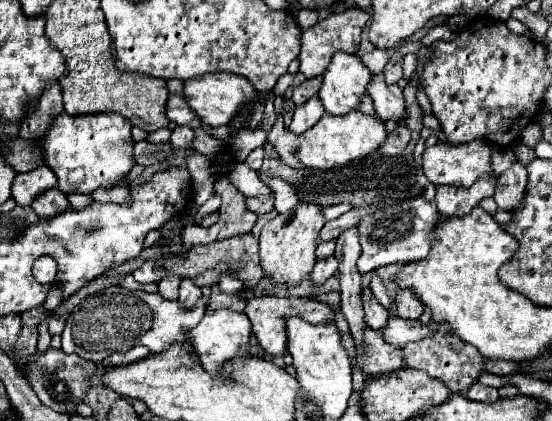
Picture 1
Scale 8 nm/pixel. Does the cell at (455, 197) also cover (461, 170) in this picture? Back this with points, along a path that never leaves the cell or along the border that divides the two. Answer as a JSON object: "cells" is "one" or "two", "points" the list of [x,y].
{"cells":"two","points":[[436,186],[449,185],[450,187],[470,188],[480,178],[492,178],[495,181]]}

